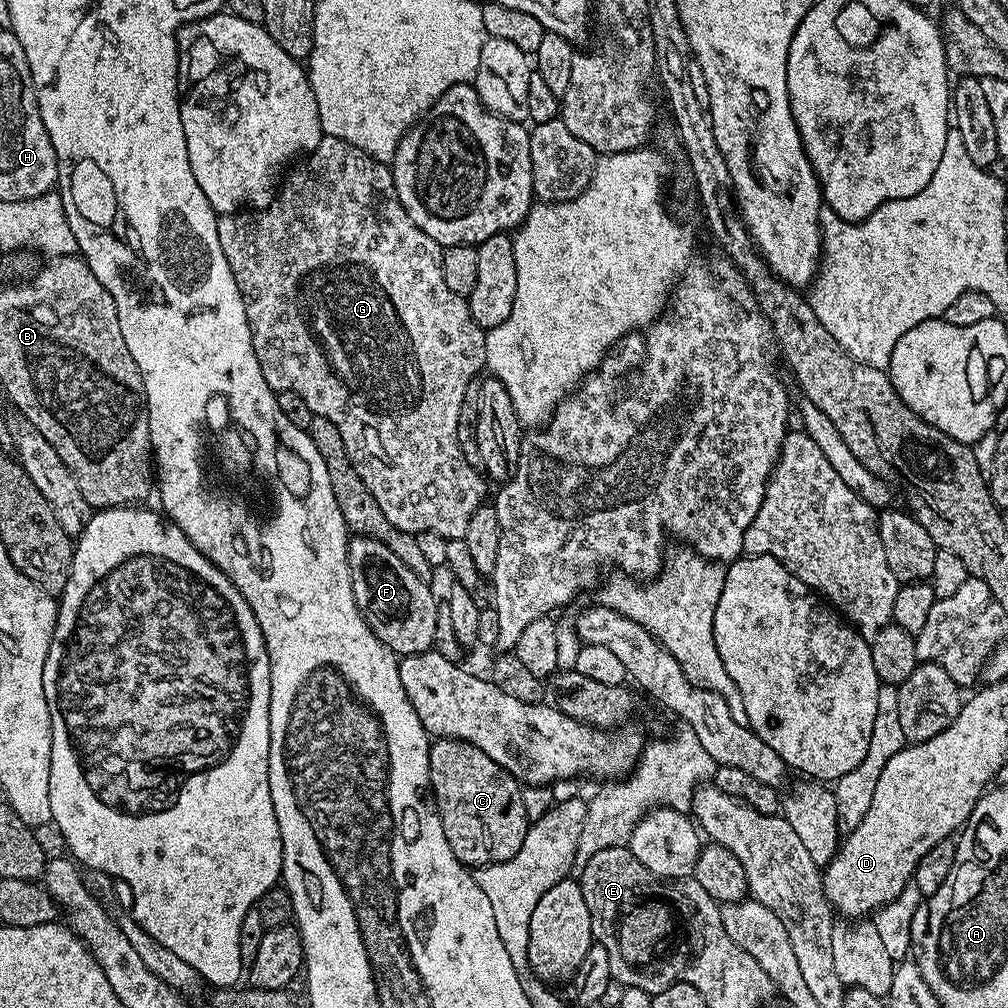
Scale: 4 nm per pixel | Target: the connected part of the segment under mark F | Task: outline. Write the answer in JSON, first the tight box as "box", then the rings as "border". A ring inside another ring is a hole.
{"box":[348,535,438,657],"border":[[[353,535],[348,541],[348,565],[350,566],[350,582],[354,602],[363,614],[364,620],[370,626],[372,633],[384,643],[391,652],[401,657],[419,652],[429,651],[433,647],[435,630],[435,612],[438,596],[435,596],[428,587],[429,581],[418,578],[410,566],[401,562],[395,554],[390,554],[382,542],[374,542],[374,538]]]}

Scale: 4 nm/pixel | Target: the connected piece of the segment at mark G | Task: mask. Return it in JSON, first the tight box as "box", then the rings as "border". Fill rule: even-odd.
{"box":[216,135,486,540],"border":[[[325,135],[307,157],[306,163],[308,165],[301,172],[294,173],[292,177],[289,175],[283,181],[282,187],[276,193],[276,199],[269,208],[224,214],[216,222],[218,242],[222,242],[222,254],[226,254],[226,262],[230,262],[234,282],[238,282],[238,290],[244,299],[254,354],[258,358],[258,366],[262,366],[262,378],[266,378],[273,392],[290,390],[298,394],[298,398],[302,398],[302,402],[310,406],[313,416],[321,416],[334,422],[334,426],[338,426],[338,434],[342,434],[342,443],[346,446],[346,454],[354,470],[358,470],[362,482],[366,482],[366,490],[374,494],[374,502],[378,502],[382,514],[386,514],[386,518],[390,518],[390,522],[394,522],[398,530],[413,534],[433,532],[442,534],[442,538],[447,540],[462,540],[466,534],[466,526],[470,526],[470,514],[474,514],[474,510],[478,510],[478,506],[486,500],[485,477],[464,461],[456,437],[466,386],[470,381],[477,379],[481,375],[480,368],[482,372],[485,367],[485,329],[474,322],[467,299],[454,294],[454,290],[446,286],[442,278],[444,248],[438,242],[434,242],[430,234],[418,230],[410,214],[406,214],[398,198],[398,190],[394,186],[389,165],[370,158],[370,154],[358,150],[358,146],[350,142],[342,142],[338,138]],[[308,362],[312,362],[314,368],[310,378]]]}

